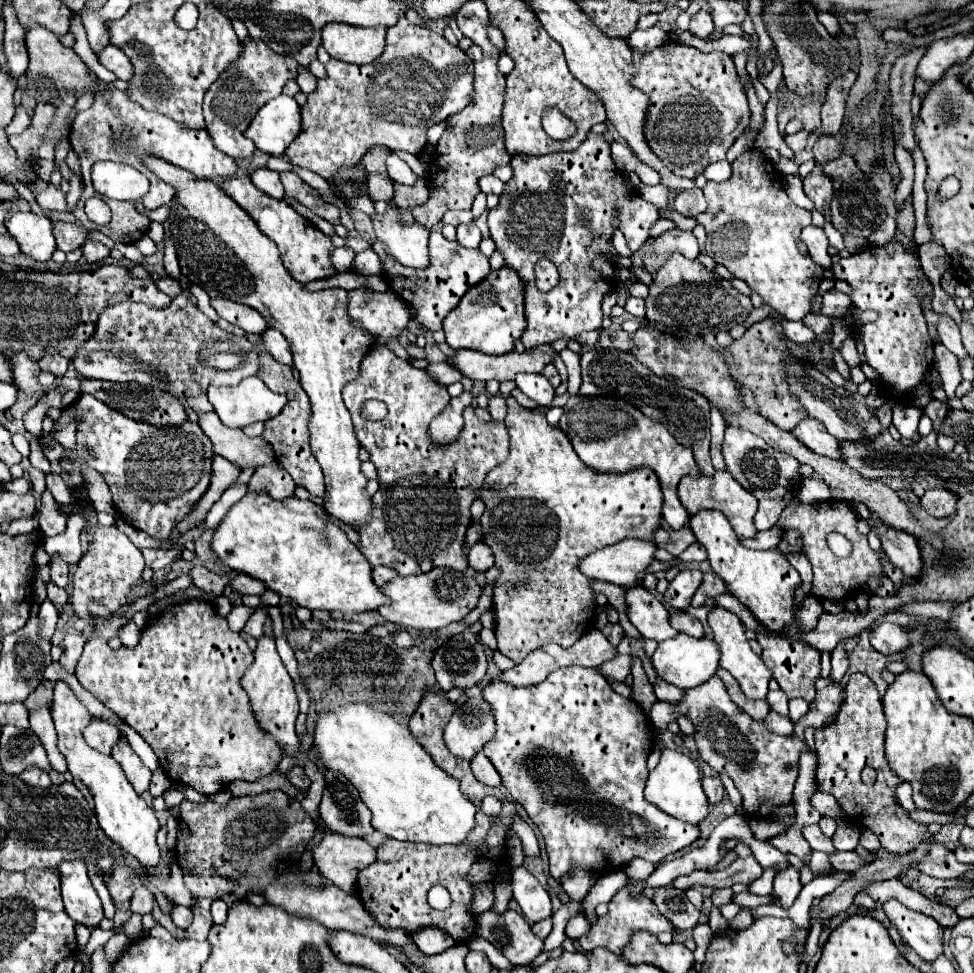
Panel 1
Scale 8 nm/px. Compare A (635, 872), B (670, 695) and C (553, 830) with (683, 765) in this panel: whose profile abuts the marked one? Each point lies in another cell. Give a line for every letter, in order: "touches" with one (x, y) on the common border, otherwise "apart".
A: apart
B: apart
C: touches (661, 809)

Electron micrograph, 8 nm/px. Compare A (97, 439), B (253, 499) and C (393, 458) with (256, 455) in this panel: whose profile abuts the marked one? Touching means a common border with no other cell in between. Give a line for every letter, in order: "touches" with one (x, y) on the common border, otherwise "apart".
A: touches (207, 437)
B: apart
C: apart

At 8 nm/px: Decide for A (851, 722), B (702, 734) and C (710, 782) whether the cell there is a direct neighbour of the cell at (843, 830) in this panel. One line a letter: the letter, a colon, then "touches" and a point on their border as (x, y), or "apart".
A: touches (854, 824)
B: apart
C: apart

